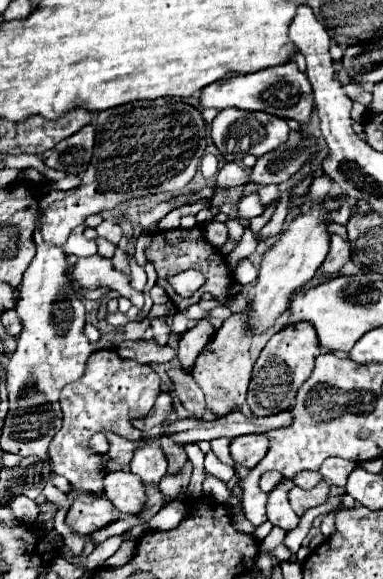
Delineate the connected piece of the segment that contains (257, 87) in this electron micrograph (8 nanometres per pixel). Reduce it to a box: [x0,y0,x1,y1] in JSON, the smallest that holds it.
[200,59,312,123]

